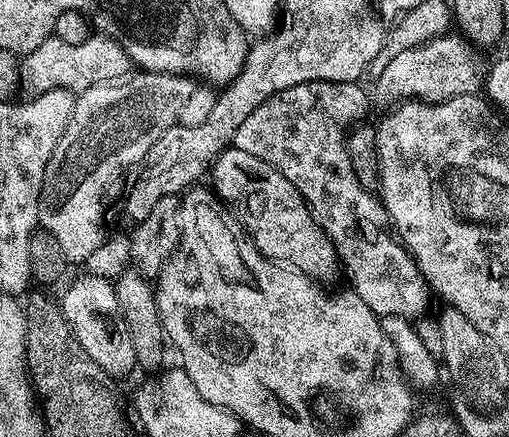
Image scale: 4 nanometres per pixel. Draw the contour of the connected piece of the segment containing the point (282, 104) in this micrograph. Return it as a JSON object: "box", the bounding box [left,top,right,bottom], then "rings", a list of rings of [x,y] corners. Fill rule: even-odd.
{"box":[232,82,430,318],"rings":[[[306,82],[290,86],[290,90],[282,90],[262,102],[262,106],[238,126],[238,134],[234,134],[232,142],[238,150],[246,150],[246,154],[254,154],[254,158],[262,158],[262,162],[274,166],[274,170],[302,194],[316,225],[334,246],[339,267],[352,283],[349,284],[351,291],[356,292],[376,316],[419,318],[429,311],[430,289],[424,283],[424,275],[412,261],[407,248],[390,231],[388,212],[383,203],[358,182],[358,174],[354,174],[354,166],[350,166],[346,133],[363,121],[368,112],[368,96],[360,87],[357,82]]]}

